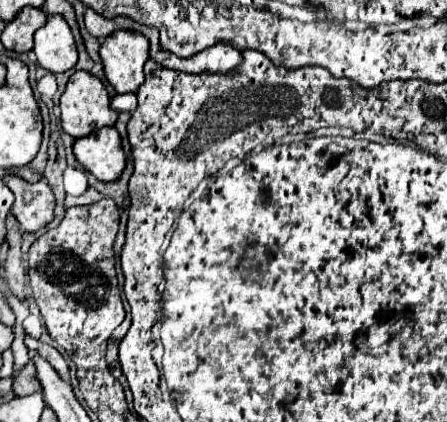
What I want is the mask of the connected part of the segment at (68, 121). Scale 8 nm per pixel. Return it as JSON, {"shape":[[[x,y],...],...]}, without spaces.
{"shape":[[[80,70],[70,76],[66,90],[60,96],[60,120],[64,132],[68,132],[72,138],[82,138],[104,126],[114,126],[114,122],[118,120],[118,112],[110,108],[110,96],[104,84],[90,72]]]}

